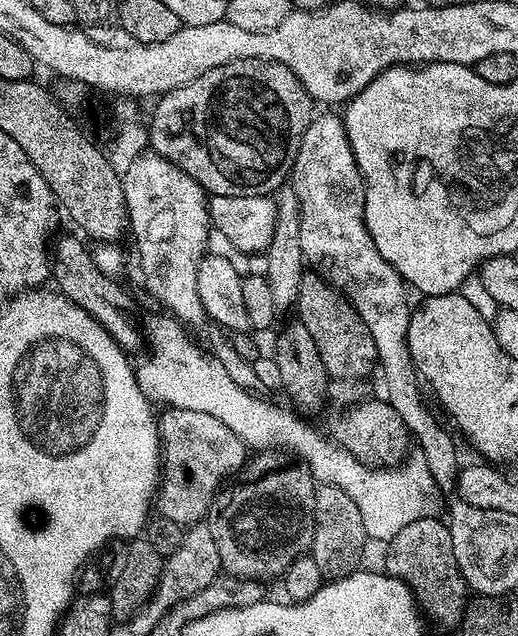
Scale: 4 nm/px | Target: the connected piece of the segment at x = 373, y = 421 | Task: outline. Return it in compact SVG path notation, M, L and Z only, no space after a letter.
M386 399L363 400L340 413L335 410L327 416L326 433L330 439L351 452L364 465L392 467L400 464L410 453L411 435L404 419Z

